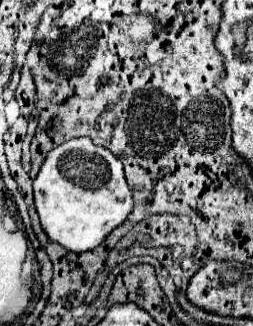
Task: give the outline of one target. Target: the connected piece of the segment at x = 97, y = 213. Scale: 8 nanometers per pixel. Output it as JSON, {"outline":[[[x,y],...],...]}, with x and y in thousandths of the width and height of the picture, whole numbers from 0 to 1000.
{"outline":[[[352,420],[273,426],[186,475],[130,555],[130,598],[162,696],[194,739],[289,776],[336,776],[391,758],[526,647],[526,592],[494,555],[486,500],[431,457],[375,445]]]}

